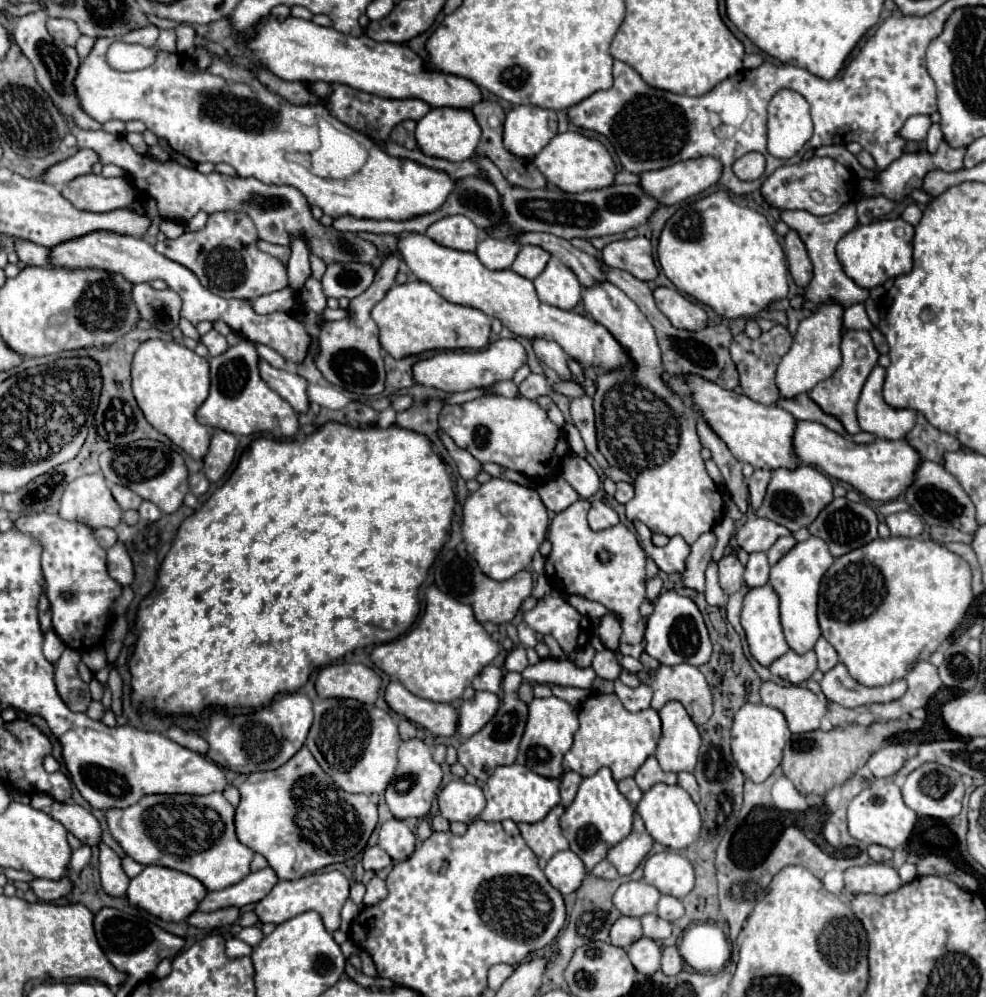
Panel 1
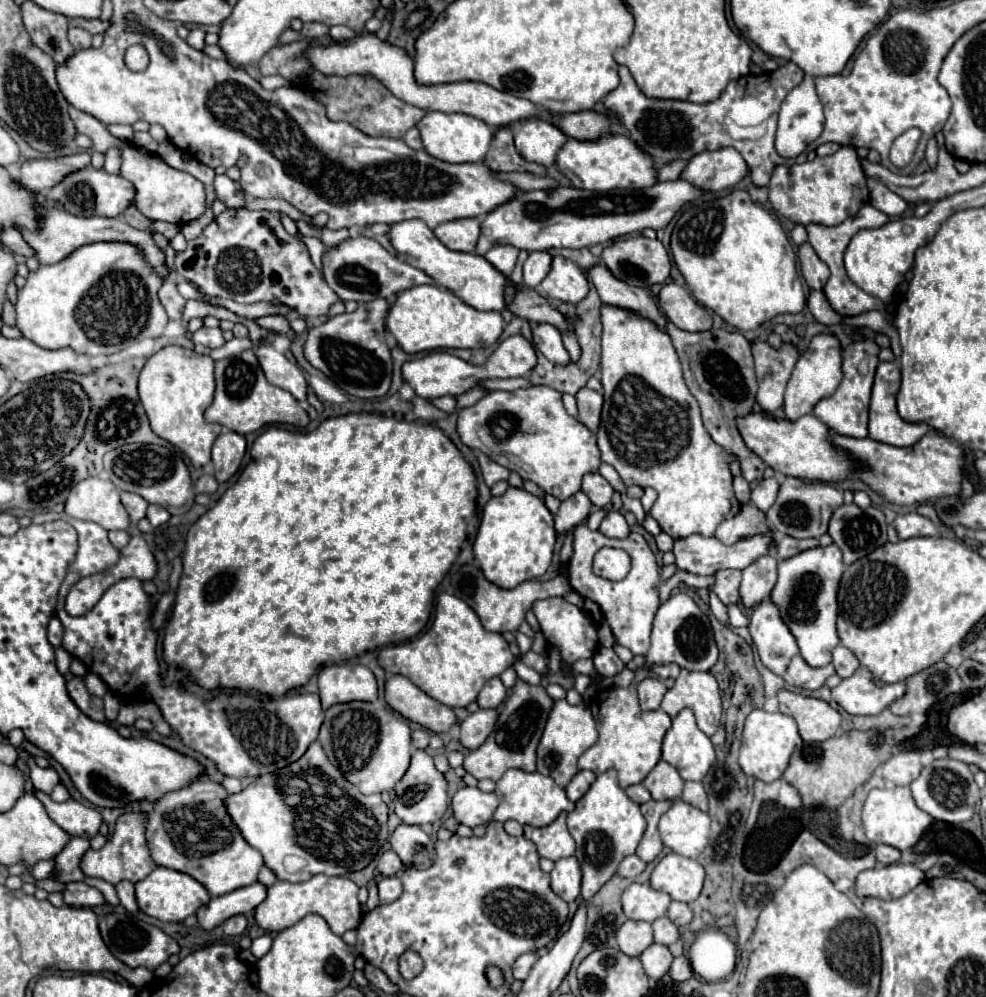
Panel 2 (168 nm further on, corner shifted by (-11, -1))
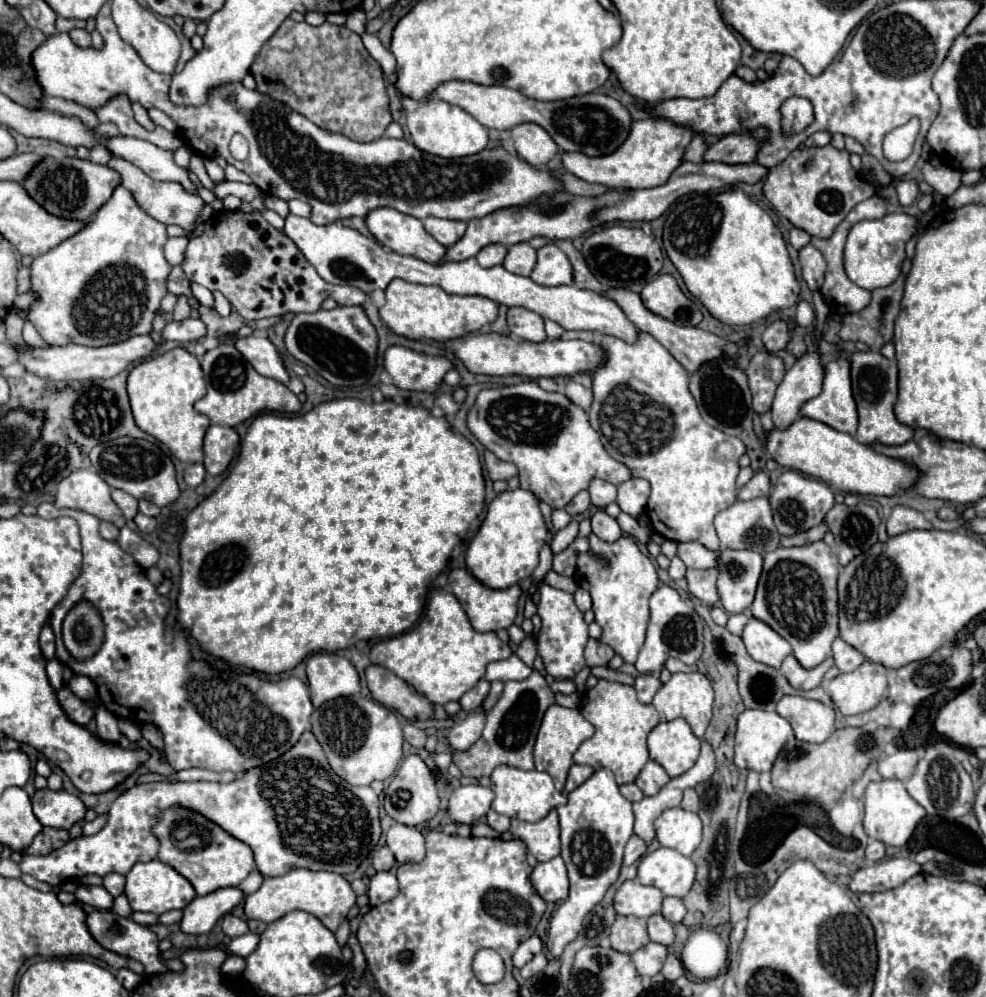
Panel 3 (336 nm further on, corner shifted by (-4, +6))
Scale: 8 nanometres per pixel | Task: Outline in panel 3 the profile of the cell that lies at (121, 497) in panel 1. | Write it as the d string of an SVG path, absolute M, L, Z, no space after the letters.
M112 489L112 499L122 509L122 513L124 513L126 519L132 519L138 513L138 501L130 493L126 493L122 489Z

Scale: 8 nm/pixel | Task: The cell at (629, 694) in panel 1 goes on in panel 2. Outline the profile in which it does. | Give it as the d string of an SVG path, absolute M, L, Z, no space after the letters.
M645 678L643 682L639 682L637 690L639 690L639 702L643 710L657 710L667 692L665 684L657 678Z

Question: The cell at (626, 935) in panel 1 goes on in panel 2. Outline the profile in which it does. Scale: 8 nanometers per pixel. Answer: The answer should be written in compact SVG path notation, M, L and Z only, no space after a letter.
M627 920L617 932L617 944L623 954L639 956L645 948L653 944L653 930L649 922Z

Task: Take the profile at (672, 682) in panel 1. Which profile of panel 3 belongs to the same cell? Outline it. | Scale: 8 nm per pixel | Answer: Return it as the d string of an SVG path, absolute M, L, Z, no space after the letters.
M680 671L680 673L674 673L670 677L670 681L660 687L660 691L654 695L654 701L652 701L652 705L658 709L662 719L670 721L670 719L676 719L676 717L684 717L690 723L690 727L692 727L696 737L702 737L706 727L710 725L712 703L714 703L712 685L706 679L706 675L702 675L700 671L692 671L692 673L682 673Z

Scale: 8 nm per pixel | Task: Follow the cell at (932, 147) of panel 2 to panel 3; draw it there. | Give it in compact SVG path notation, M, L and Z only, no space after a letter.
M926 161L922 173L924 173L924 181L932 185L942 197L950 197L960 187L960 171L948 165L934 167L932 163Z

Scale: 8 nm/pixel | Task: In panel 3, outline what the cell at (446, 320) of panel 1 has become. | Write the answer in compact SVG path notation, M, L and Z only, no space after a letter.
M394 279L390 287L386 287L386 305L380 307L380 317L396 335L406 339L452 341L490 325L498 317L498 305L486 297L460 297L434 285L416 285Z

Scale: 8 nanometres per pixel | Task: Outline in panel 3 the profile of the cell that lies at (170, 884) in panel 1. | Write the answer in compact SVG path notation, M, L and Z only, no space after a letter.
M154 859L148 863L136 863L132 871L126 875L126 897L134 911L148 911L154 915L162 915L164 911L170 909L184 909L196 897L196 891L192 883L186 877L182 877L176 869Z

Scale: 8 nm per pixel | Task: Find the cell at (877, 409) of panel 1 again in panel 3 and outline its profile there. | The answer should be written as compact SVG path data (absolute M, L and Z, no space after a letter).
M856 351L852 357L852 391L858 405L858 433L856 439L864 445L882 443L882 445L902 445L912 439L914 429L900 423L894 415L894 401L898 391L898 369L894 359L886 359L876 351Z

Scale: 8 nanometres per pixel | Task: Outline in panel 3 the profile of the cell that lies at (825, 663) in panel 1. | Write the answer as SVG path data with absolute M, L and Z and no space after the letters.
M840 637L834 641L832 645L832 653L834 653L834 661L836 667L840 671L854 671L856 667L860 667L864 663L864 657L860 651L856 651L854 647L850 647L848 643L844 643Z

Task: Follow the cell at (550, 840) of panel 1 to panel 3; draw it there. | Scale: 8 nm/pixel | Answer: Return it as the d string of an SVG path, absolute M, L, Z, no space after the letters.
M552 809L542 821L536 823L512 819L510 833L520 837L538 861L550 861L552 857L560 855L560 827L556 809Z

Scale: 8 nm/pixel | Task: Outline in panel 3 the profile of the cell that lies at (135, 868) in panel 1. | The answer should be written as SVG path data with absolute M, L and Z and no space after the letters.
M306 731L306 735L302 735L302 739L290 751L286 751L286 755L280 755L278 759L274 759L262 767L254 767L254 769L246 771L244 777L234 779L232 783L208 783L208 781L140 783L140 785L128 789L126 793L122 793L110 805L108 823L100 833L96 833L94 837L82 835L78 839L70 839L66 845L62 845L60 849L54 849L48 855L36 857L36 855L24 853L22 861L20 861L20 869L22 869L22 873L28 873L28 875L36 877L38 881L44 881L52 887L60 885L62 881L66 881L70 877L88 875L88 873L94 873L100 877L104 877L108 873L126 875L138 861L156 859L158 839L152 835L150 827L156 823L158 815L162 815L162 811L172 805L190 807L190 809L206 815L210 821L218 823L224 831L228 831L236 839L250 845L250 849L254 851L256 867L264 877L286 875L290 869L296 869L296 867L306 867L312 871L324 869L324 871L334 871L340 875L352 873L352 871L356 871L360 861L368 857L368 853L374 849L374 845L378 843L378 839L382 835L382 827L380 827L380 819L378 819L380 799L374 793L374 789L372 787L354 787L354 785L346 783L344 779L340 779L332 771L332 767L328 765L328 759L326 759L320 743L312 735L312 731Z

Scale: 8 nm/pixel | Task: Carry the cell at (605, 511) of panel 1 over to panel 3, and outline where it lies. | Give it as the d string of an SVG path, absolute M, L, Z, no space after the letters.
M598 509L592 515L592 531L604 541L616 541L622 535L622 529L614 517L610 517L604 509Z

